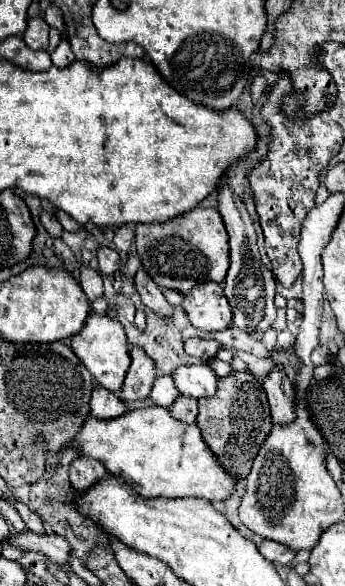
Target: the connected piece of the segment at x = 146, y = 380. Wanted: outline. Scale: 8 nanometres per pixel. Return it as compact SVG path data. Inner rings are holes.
M132 346L130 358L132 358L132 364L126 374L120 398L126 402L144 400L144 398L148 398L148 394L154 386L156 366L154 366L154 360L140 346Z

